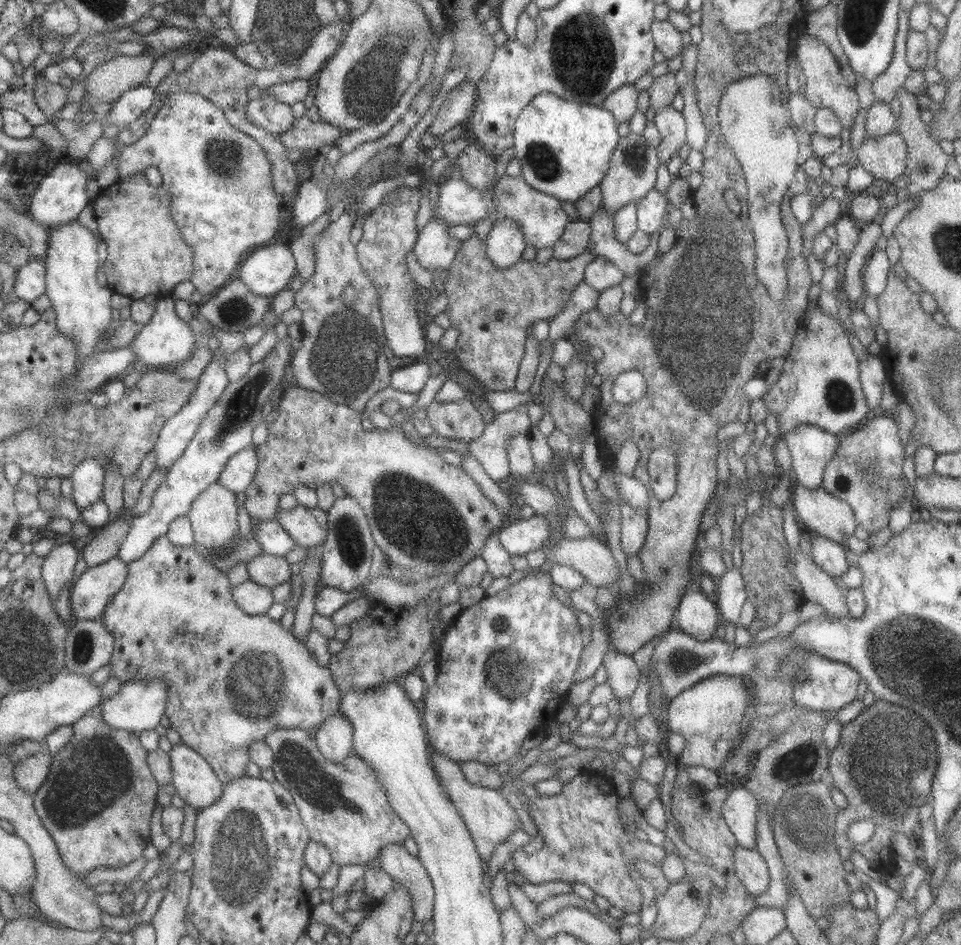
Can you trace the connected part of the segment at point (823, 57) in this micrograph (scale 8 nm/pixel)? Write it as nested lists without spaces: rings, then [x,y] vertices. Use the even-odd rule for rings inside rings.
[[[808,34],[803,35],[796,44],[796,58],[798,58],[800,67],[807,80],[804,98],[807,98],[808,102],[817,110],[826,108],[834,112],[841,126],[851,130],[861,107],[854,87],[850,86],[849,82],[846,82],[846,79],[841,75],[841,67],[838,64],[838,60],[834,57],[830,48],[826,47],[825,43]]]

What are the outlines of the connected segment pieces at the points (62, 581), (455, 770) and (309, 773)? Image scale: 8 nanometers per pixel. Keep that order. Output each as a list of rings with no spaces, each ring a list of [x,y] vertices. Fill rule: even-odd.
[[[62,542],[45,558],[43,574],[45,584],[53,596],[54,604],[62,590],[70,580],[77,580],[74,576],[76,564],[80,562],[80,550],[72,542]]]
[[[432,750],[433,761],[436,762],[437,773],[445,785],[445,789],[452,795],[457,803],[458,810],[464,815],[469,829],[473,831],[473,837],[477,841],[478,850],[482,858],[489,862],[493,850],[508,838],[516,828],[522,826],[516,810],[508,803],[508,800],[500,791],[474,784],[464,772],[463,766],[457,760],[447,757],[443,752]]]
[[[278,728],[265,742],[276,755],[273,770],[277,780],[293,791],[312,840],[330,847],[336,864],[371,863],[387,846],[413,836],[408,823],[391,805],[387,786],[358,753],[344,762],[334,762],[322,754],[317,740],[309,738],[304,729]]]

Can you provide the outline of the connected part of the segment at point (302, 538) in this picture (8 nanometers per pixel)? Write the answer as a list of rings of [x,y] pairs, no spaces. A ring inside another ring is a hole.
[[[300,506],[294,511],[280,510],[278,522],[282,522],[282,526],[300,547],[317,548],[328,543],[330,537],[328,511],[306,506]]]

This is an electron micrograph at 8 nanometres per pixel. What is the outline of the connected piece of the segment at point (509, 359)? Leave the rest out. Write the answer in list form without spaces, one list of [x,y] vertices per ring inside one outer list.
[[[477,231],[468,240],[458,253],[452,268],[448,282],[445,284],[445,292],[450,297],[447,313],[453,320],[453,326],[462,332],[454,355],[460,360],[469,372],[477,377],[485,388],[490,391],[509,391],[514,388],[522,355],[524,354],[525,340],[528,340],[528,330],[538,320],[550,321],[566,306],[571,299],[574,288],[584,280],[583,274],[586,266],[596,257],[587,247],[580,256],[568,260],[558,261],[552,258],[547,264],[538,264],[536,258],[520,260],[513,267],[506,270],[494,268],[493,260],[490,260],[486,250],[485,238],[480,238]]]

